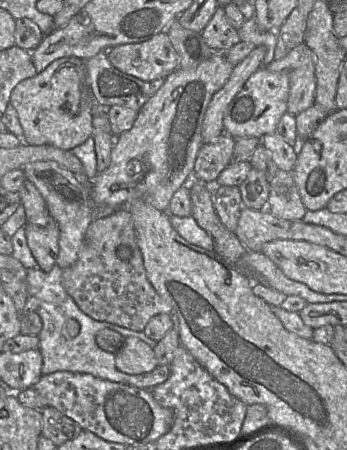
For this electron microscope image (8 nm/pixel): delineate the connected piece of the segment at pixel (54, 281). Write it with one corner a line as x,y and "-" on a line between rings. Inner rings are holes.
57,264
49,272
44,272
40,268
27,270
28,296
34,296
40,301
37,313
42,319
42,329
38,335
38,349
42,355
42,375
48,375
57,371
68,371
72,373
86,373
99,379
128,385
135,385
141,381
144,375
130,375
117,369
115,354
106,352
97,345
96,334
98,331
108,328
120,333
124,338
139,338
153,348
153,350
157,342
147,337
144,331
133,331
116,324
97,321
91,318
79,308
73,298
65,291
61,278
62,269
-
69,318
77,320
80,325
79,334
74,338
66,338
62,334
63,326

